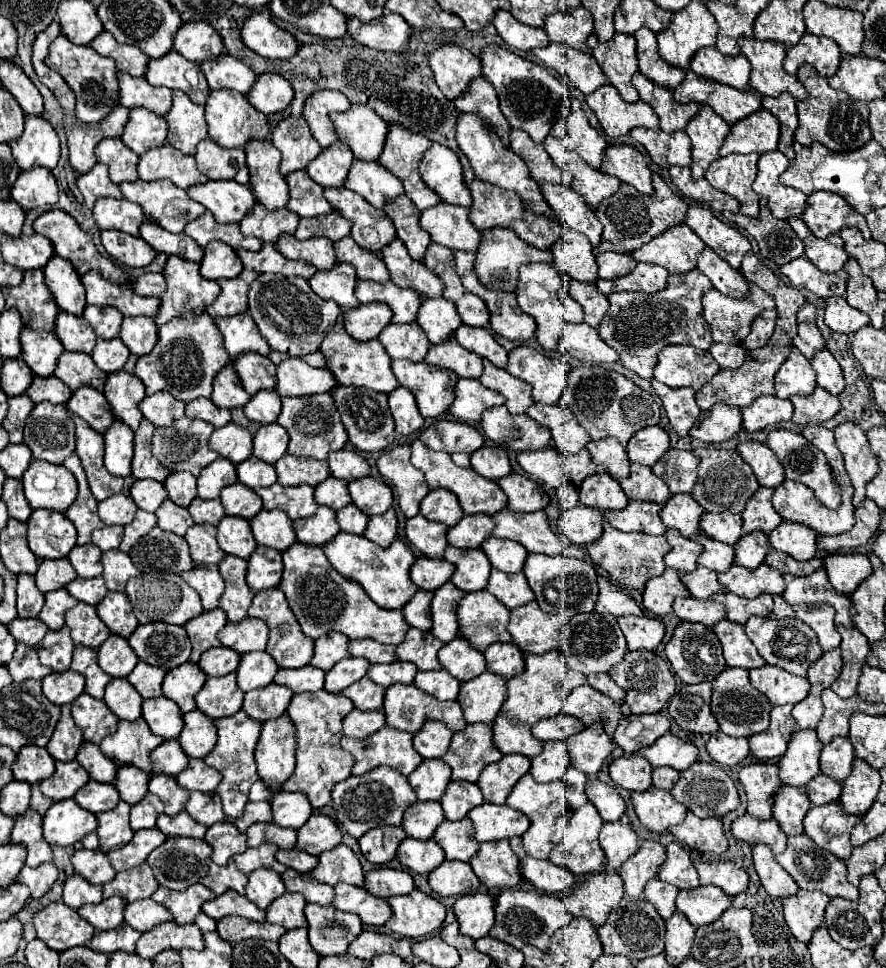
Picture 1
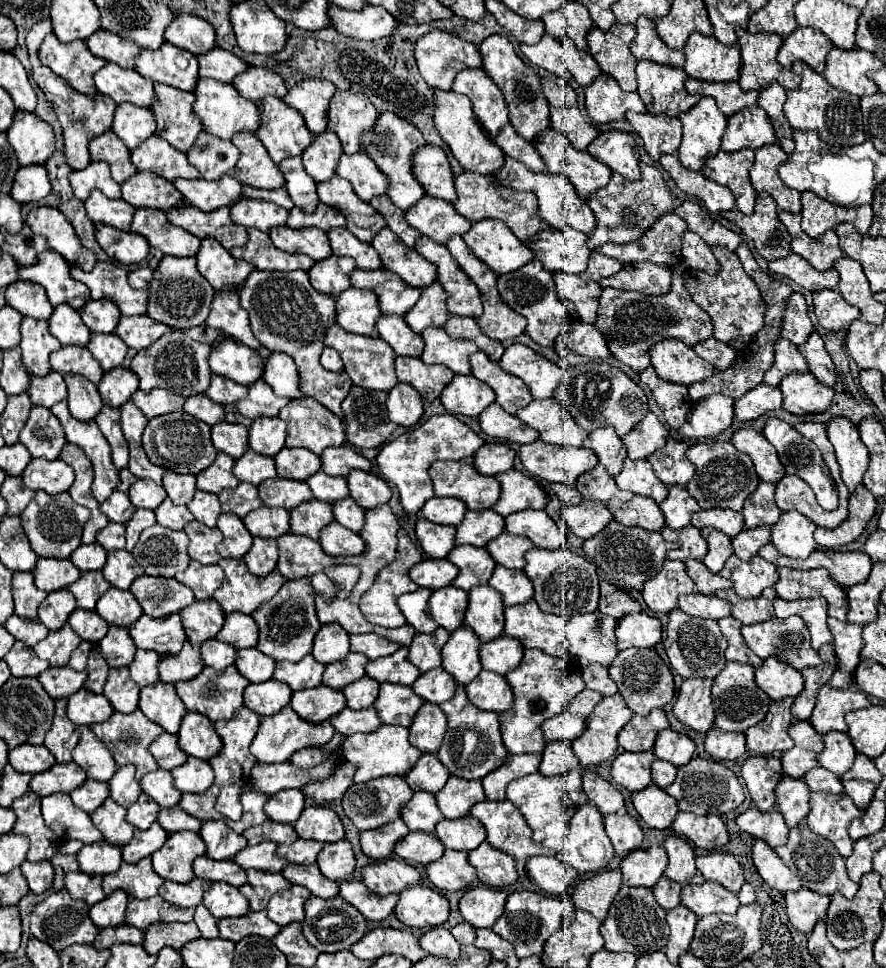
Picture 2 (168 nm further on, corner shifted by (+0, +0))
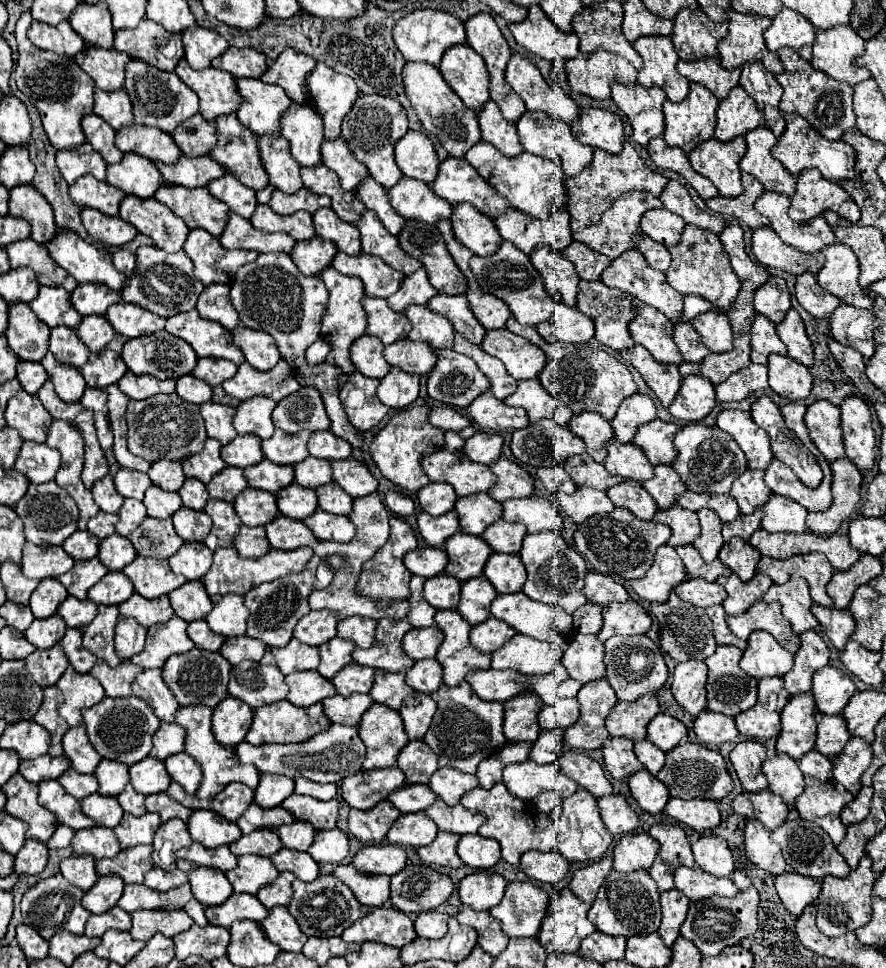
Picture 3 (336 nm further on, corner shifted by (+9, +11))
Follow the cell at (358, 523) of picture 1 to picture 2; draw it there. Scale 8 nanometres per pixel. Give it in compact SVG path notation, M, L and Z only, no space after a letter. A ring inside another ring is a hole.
M347 496L343 500L337 500L333 504L333 512L335 512L335 520L341 526L345 526L345 528L349 528L353 532L361 532L365 510L361 506L357 506L357 502L351 496Z

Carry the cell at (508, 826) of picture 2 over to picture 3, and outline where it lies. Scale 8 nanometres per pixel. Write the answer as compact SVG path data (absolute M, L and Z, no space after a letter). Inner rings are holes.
M496 783L492 789L476 787L470 793L466 793L460 803L470 811L482 811L486 815L486 821L478 829L478 833L484 835L484 837L496 839L502 847L502 859L508 861L510 865L518 865L522 853L526 853L530 849L552 851L554 845L556 845L556 833L554 833L552 821L546 815L540 815L540 813L536 813L536 815L542 817L542 819L530 819L526 803L520 801L518 797L510 795L510 791L506 789L504 783Z

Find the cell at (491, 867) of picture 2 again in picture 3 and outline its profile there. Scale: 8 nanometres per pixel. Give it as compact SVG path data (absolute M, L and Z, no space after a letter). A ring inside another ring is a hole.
M462 835L458 841L458 857L474 869L490 869L500 859L498 841L482 835Z

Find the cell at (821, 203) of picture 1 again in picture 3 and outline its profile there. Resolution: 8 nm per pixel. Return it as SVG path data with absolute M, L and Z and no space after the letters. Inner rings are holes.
M806 169L798 177L798 187L796 193L792 195L792 203L788 209L788 215L796 223L806 223L814 217L818 217L822 211L832 209L840 217L858 223L860 219L860 209L858 205L850 199L850 195L840 189L838 183L826 181L818 169Z

